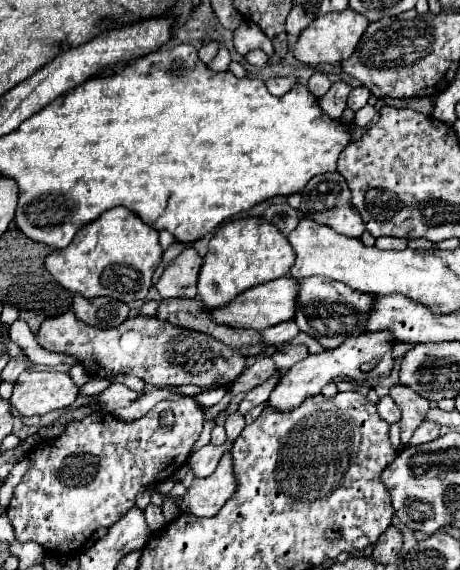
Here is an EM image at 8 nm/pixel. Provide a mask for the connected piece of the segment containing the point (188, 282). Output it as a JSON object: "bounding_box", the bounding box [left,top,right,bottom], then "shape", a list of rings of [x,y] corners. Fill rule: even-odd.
{"bounding_box":[156,245,202,299],"shape":[[[188,245],[174,261],[170,261],[164,267],[162,277],[156,283],[158,293],[164,299],[172,299],[172,297],[194,299],[200,267],[202,267],[202,257],[194,247]]]}

